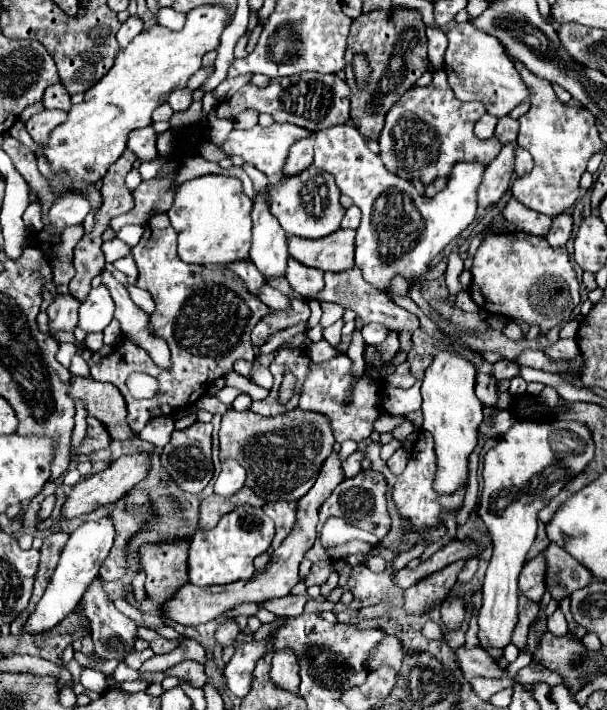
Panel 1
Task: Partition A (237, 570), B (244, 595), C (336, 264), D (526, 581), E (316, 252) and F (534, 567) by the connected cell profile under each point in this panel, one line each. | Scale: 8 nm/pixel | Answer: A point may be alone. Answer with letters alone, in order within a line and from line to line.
A
B
C E
D F

